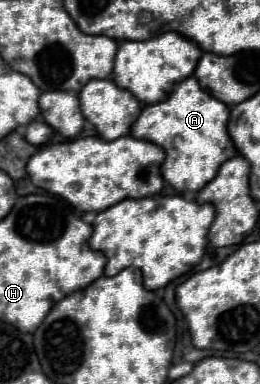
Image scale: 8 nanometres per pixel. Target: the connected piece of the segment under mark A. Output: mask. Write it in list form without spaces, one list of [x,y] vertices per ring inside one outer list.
[[[190,76],[182,80],[182,84],[174,86],[168,100],[146,106],[134,122],[130,134],[164,148],[166,160],[162,164],[162,176],[172,188],[180,194],[200,192],[214,178],[220,164],[236,156],[234,142],[228,134],[228,118],[230,108],[202,90],[198,80]]]

